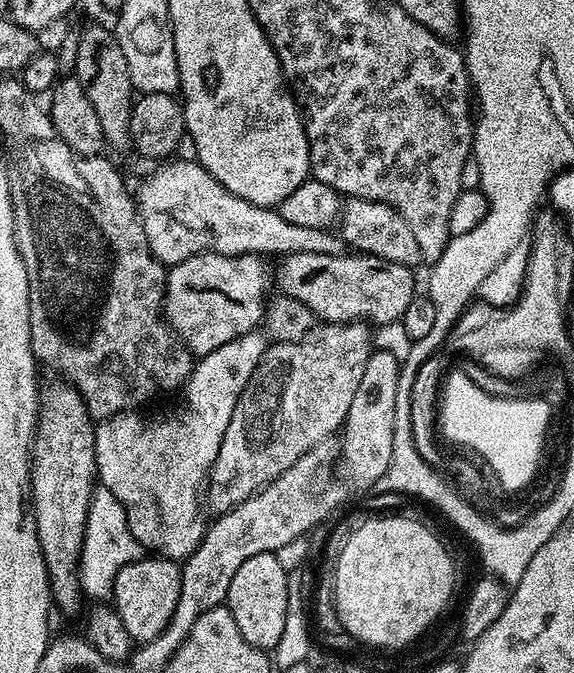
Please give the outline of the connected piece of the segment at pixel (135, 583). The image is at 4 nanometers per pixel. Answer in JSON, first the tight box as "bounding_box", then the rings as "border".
{"bounding_box":[110,558,182,642],"border":[[[141,558],[122,566],[122,570],[118,570],[118,578],[114,578],[110,597],[118,618],[122,618],[122,626],[126,626],[126,634],[130,634],[133,642],[153,640],[168,628],[182,590],[181,565],[177,561],[148,559],[152,560]]]}

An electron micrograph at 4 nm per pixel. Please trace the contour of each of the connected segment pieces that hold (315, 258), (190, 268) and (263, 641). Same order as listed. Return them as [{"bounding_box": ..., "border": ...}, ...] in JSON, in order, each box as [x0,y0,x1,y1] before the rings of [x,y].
[{"bounding_box":[274,252,418,326],"border":[[[289,252],[280,262],[280,269],[274,272],[274,282],[280,286],[279,291],[293,296],[321,321],[331,324],[360,321],[372,326],[395,324],[418,292],[416,280],[412,277],[413,269],[377,256]]]},{"bounding_box":[164,252,270,358],"border":[[[199,252],[197,256],[186,258],[180,264],[173,264],[167,269],[166,279],[164,281],[164,318],[168,325],[172,327],[173,332],[180,337],[182,343],[187,346],[193,357],[199,358],[210,354],[214,350],[218,350],[218,346],[226,346],[226,342],[234,342],[234,338],[238,338],[242,334],[253,331],[263,321],[266,301],[269,299],[268,282],[270,286],[270,268],[263,264],[261,257],[256,254],[246,256],[223,256],[217,252]]]},{"bounding_box":[226,552,289,650],"border":[[[267,552],[246,558],[230,581],[226,606],[230,614],[234,614],[234,622],[238,622],[238,630],[242,630],[242,638],[246,638],[250,646],[265,650],[273,650],[278,646],[282,629],[286,627],[288,574],[289,569],[278,562],[276,553]]]}]

